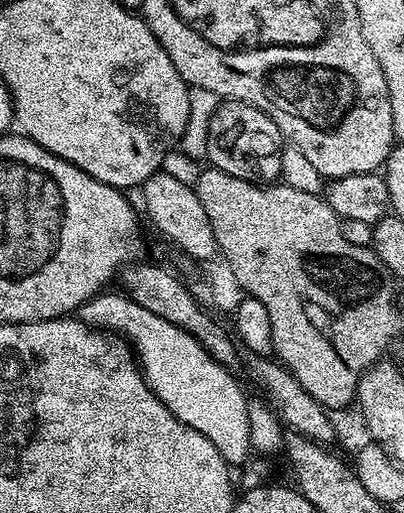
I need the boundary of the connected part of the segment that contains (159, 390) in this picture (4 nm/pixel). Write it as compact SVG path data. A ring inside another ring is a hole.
M101 294L92 300L87 300L83 308L79 309L79 319L85 324L91 324L97 330L107 330L112 334L122 334L123 339L130 342L130 347L143 371L144 381L147 382L152 392L168 409L174 418L178 418L186 426L206 434L214 446L222 454L222 458L229 466L236 466L249 459L250 447L250 422L248 421L249 401L244 400L244 392L236 385L236 380L232 377L233 373L219 364L212 355L200 345L186 330L182 330L174 322L166 322L166 318L158 318L158 314L150 314L138 302L129 300L123 294L108 296Z

